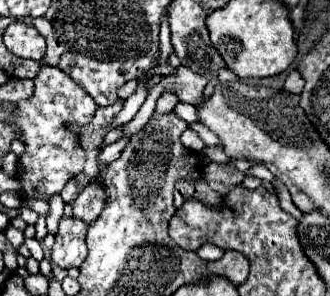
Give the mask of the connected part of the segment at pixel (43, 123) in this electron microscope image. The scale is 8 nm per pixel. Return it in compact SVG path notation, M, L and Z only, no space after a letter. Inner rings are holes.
M42 67L38 71L38 75L34 77L34 95L26 101L18 103L20 111L18 111L18 119L16 125L22 129L22 139L26 143L26 153L18 159L18 175L16 179L22 181L22 189L20 189L20 197L22 199L44 199L48 201L54 193L60 193L62 187L66 185L68 179L72 179L74 175L78 175L84 169L86 163L86 155L82 147L76 147L76 139L78 135L72 133L68 129L68 123L76 123L76 125L88 125L98 109L98 105L94 103L94 99L72 79L68 77L64 71L60 69L50 69L50 67Z

